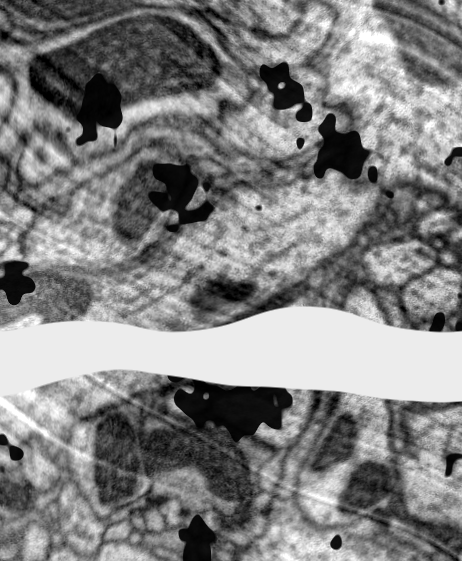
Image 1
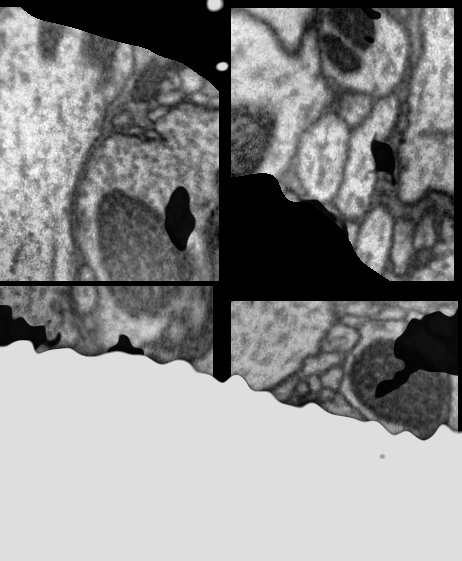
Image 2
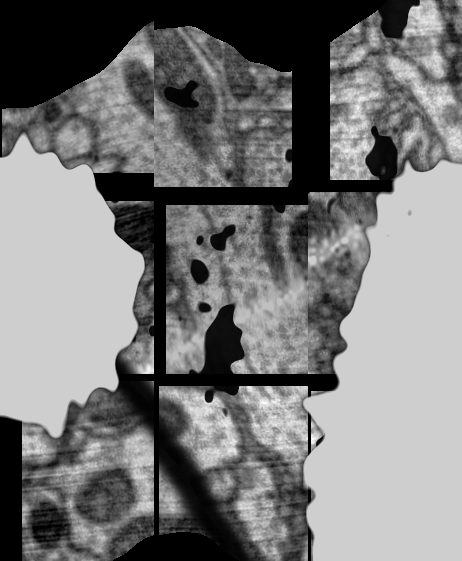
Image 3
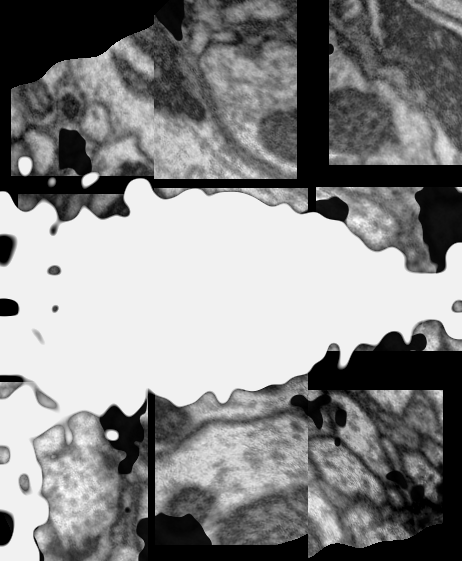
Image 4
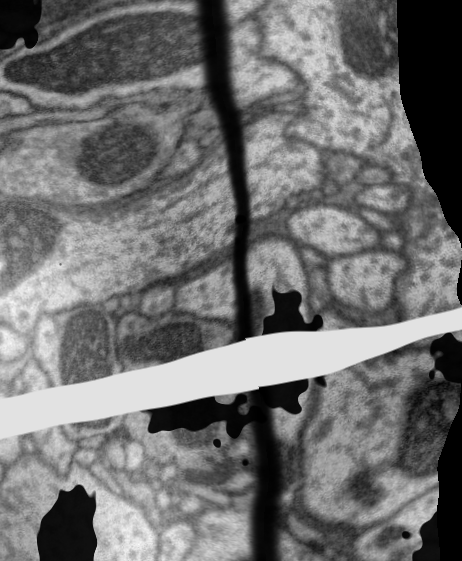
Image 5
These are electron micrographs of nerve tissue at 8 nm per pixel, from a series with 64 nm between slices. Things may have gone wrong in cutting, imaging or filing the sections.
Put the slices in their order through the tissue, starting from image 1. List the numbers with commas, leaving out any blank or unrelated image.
1, 5, 4, 3, 2

